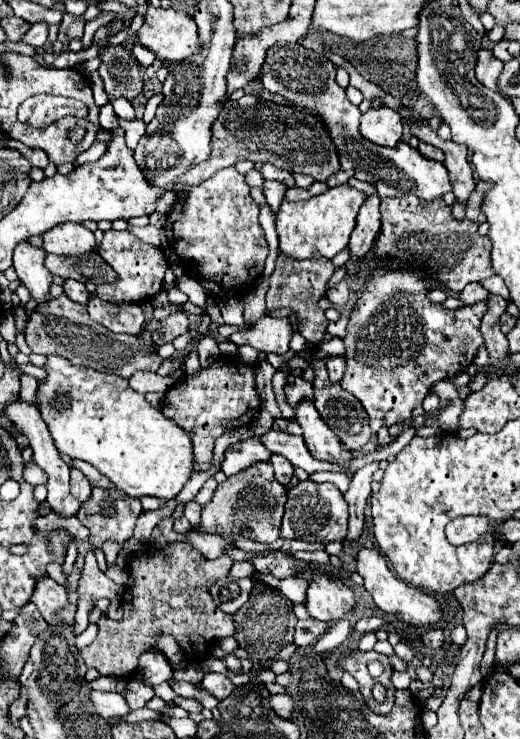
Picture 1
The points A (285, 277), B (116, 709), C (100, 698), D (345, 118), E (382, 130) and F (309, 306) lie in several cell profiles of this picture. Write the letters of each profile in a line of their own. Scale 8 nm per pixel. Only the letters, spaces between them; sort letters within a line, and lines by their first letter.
A F
B C
D
E

